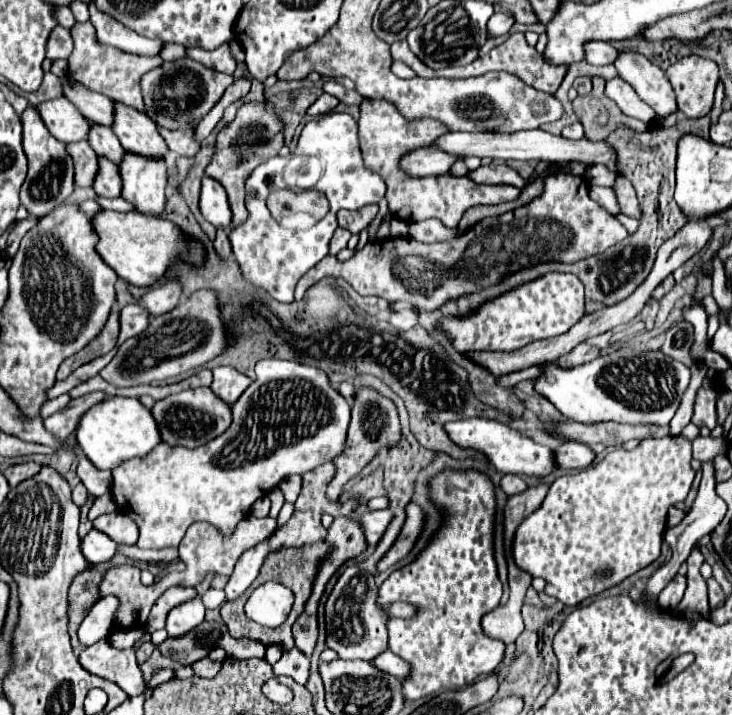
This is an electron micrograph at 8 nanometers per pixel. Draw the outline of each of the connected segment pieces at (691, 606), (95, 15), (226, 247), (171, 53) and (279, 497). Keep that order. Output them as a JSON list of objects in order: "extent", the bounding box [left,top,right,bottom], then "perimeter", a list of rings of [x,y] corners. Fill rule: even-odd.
[{"extent":[676,545,710,617],"perimeter":[[[694,545],[692,547],[692,553],[688,557],[688,587],[686,587],[686,593],[682,597],[682,601],[678,603],[676,611],[686,615],[686,617],[708,617],[710,613],[710,606],[708,601],[708,593],[706,593],[706,581],[704,577],[700,575],[700,565],[702,565],[704,557],[700,553],[700,547]]]},{"extent":[90,1,162,55],"perimeter":[[[90,1],[90,21],[98,31],[98,41],[112,45],[120,51],[138,53],[138,55],[158,55],[162,47],[162,41],[142,37],[132,29],[126,29],[122,23],[114,21],[110,15],[98,11],[92,1]]]},{"extent":[214,229,230,257],"perimeter":[[[216,229],[214,247],[216,247],[220,257],[228,257],[230,255],[230,241],[228,241],[228,233],[224,229]]]},{"extent":[160,43,186,61],"perimeter":[[[164,43],[162,53],[160,53],[160,57],[162,57],[164,61],[174,61],[174,59],[180,59],[180,57],[184,57],[184,55],[186,55],[184,47],[182,47],[182,45],[176,45],[176,43]]]},{"extent":[270,487,284,517],"perimeter":[[[276,487],[270,495],[270,501],[272,501],[272,509],[270,509],[270,515],[272,517],[276,517],[278,513],[280,513],[280,509],[282,509],[282,505],[284,505],[284,495],[282,495],[282,491],[280,491],[280,487]]]}]

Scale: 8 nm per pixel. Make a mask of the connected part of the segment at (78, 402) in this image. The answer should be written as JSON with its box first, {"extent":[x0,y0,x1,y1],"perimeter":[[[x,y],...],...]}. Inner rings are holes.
{"extent":[44,391,106,439],"perimeter":[[[96,391],[96,393],[88,393],[84,397],[78,397],[78,399],[72,399],[64,409],[60,409],[58,413],[50,415],[48,419],[44,419],[44,427],[46,431],[54,433],[54,437],[58,439],[66,439],[78,425],[78,421],[82,419],[82,415],[94,407],[96,403],[100,403],[106,395]]]}

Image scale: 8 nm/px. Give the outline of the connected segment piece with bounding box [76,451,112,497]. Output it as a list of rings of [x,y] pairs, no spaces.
[[[76,451],[78,455],[78,477],[80,481],[86,485],[86,489],[94,495],[100,497],[104,493],[110,491],[110,483],[112,483],[112,473],[110,471],[100,471],[96,469],[82,451]]]

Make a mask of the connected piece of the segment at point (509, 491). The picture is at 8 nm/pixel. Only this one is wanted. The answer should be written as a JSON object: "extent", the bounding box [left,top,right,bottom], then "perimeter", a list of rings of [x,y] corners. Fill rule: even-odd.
{"extent":[500,475,528,497],"perimeter":[[[504,475],[502,481],[500,481],[500,487],[504,489],[504,493],[506,493],[508,497],[512,497],[512,495],[516,495],[516,493],[526,491],[528,485],[526,485],[524,479],[518,477],[518,475]]]}

